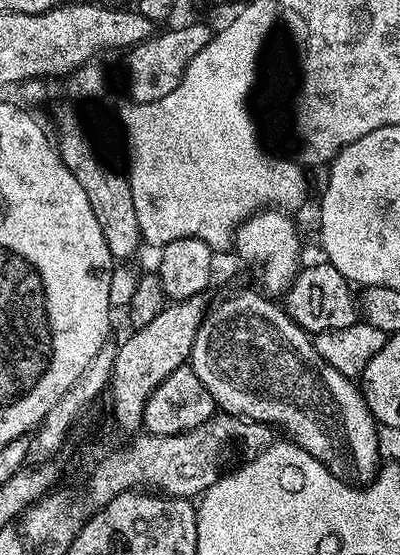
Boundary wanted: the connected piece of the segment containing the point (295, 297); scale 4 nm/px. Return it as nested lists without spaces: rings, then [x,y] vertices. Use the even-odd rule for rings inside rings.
[[[320,262],[314,267],[302,266],[297,276],[293,278],[293,284],[283,296],[286,313],[306,333],[347,329],[359,319],[359,303],[349,280],[345,279],[343,273],[339,273],[339,269],[335,269],[332,263]]]

